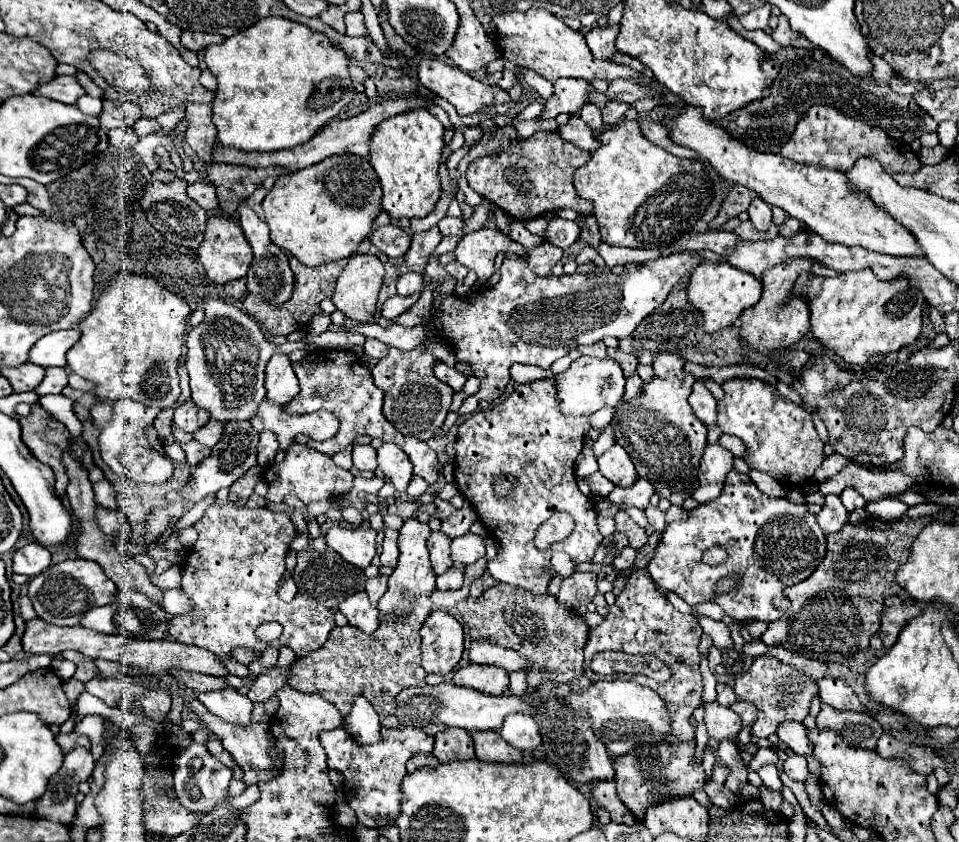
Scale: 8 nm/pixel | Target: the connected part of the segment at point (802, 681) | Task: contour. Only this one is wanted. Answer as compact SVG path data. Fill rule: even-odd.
M763 655L753 661L751 669L745 675L735 679L733 691L741 701L749 701L759 709L759 715L751 727L753 729L751 733L757 739L765 739L765 737L771 737L779 727L779 723L783 721L803 723L803 719L809 713L809 705L819 689L817 689L817 683L811 681L803 671L795 669L789 663L781 663L771 655Z

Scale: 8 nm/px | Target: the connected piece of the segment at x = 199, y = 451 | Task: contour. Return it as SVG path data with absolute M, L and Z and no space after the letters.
M197 441L181 443L181 449L185 451L185 455L187 455L187 463L189 463L191 467L199 465L199 463L201 463L205 457L209 457L209 453L211 453L211 449L209 449L209 447L205 447L205 445L197 443Z

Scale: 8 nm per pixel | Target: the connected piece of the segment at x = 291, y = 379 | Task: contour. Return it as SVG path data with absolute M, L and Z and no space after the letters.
M273 355L265 371L265 389L267 399L277 405L289 403L299 393L299 381L293 373L293 367L287 355Z

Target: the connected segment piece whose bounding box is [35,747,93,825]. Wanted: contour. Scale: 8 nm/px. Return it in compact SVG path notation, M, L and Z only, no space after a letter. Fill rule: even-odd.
M77 747L65 755L61 769L49 779L45 795L37 801L35 813L41 819L69 825L77 809L77 785L93 773L93 755L89 749Z

